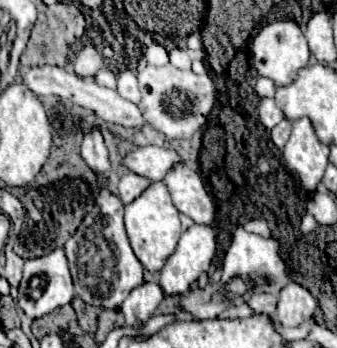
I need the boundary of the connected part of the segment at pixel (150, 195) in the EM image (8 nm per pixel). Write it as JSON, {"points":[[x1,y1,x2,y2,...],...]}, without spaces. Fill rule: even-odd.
{"points":[[162,180,152,182,134,202,126,206,124,212,124,222,126,222,126,232,130,238,130,246,136,254,136,258,142,262,142,266,150,272,158,272,164,266,164,260,174,252,178,238,180,238,180,218,178,210,172,204,170,192]]}

